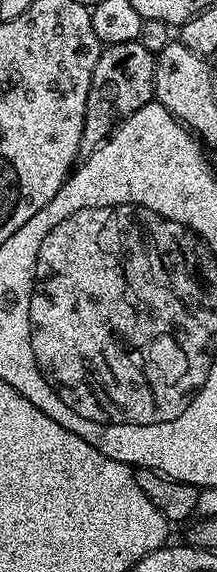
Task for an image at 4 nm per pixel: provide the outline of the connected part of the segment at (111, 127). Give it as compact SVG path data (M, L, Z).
M139 42L112 43L99 52L99 60L89 81L89 101L85 105L85 129L81 133L80 156L96 149L137 109L155 99L155 55Z

